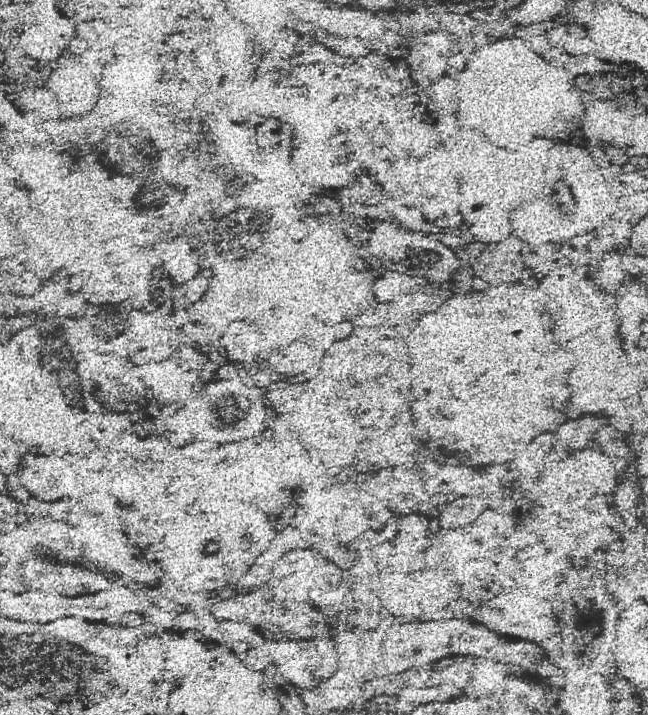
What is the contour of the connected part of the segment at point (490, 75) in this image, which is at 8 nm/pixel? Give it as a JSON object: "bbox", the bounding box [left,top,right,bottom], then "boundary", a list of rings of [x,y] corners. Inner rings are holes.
{"bbox":[456,37,584,151],"boundary":[[[518,37],[498,39],[474,49],[468,55],[466,69],[456,79],[456,117],[460,131],[476,131],[486,137],[498,149],[516,151],[528,145],[532,139],[550,139],[564,135],[580,135],[580,121],[584,117],[582,103],[572,93],[568,81],[554,71],[546,61],[526,49],[526,41]]]}

